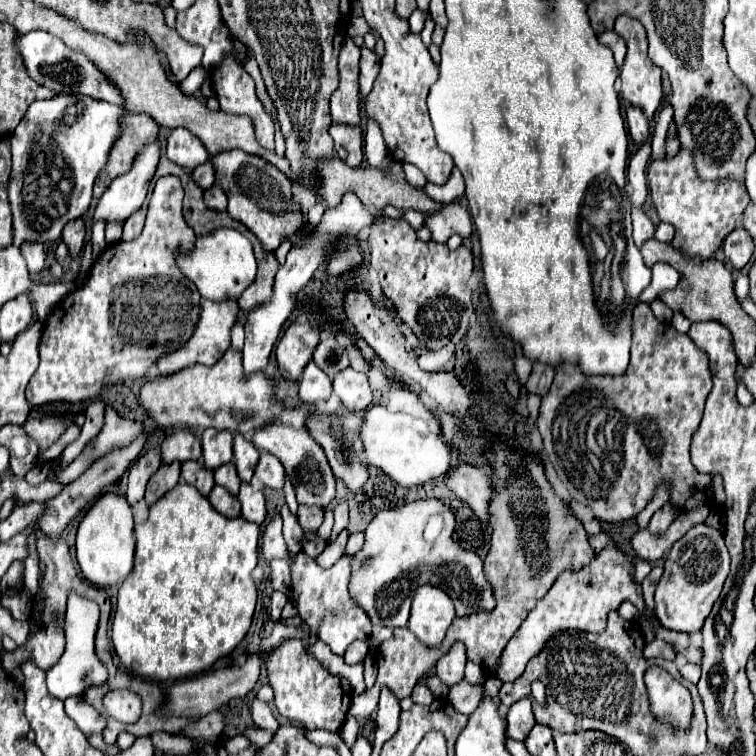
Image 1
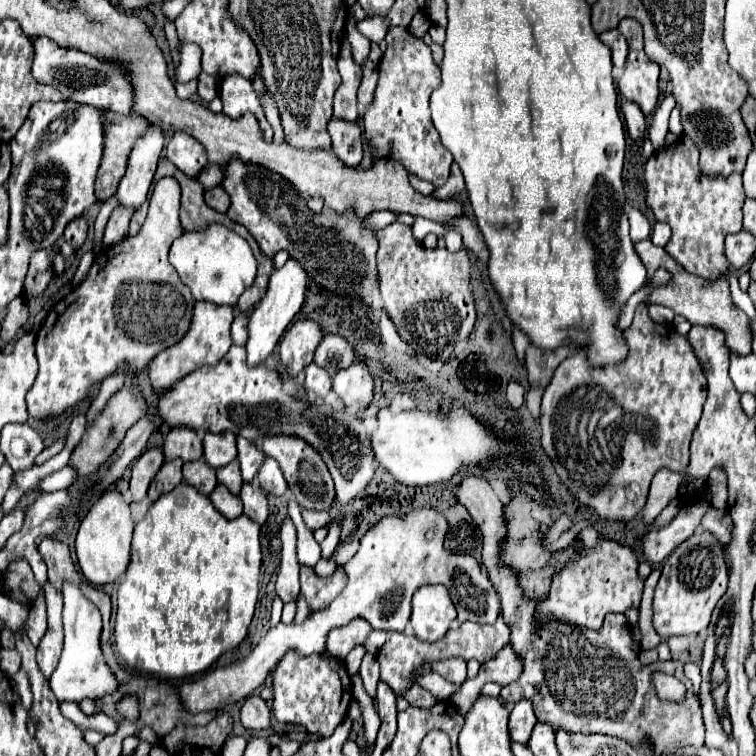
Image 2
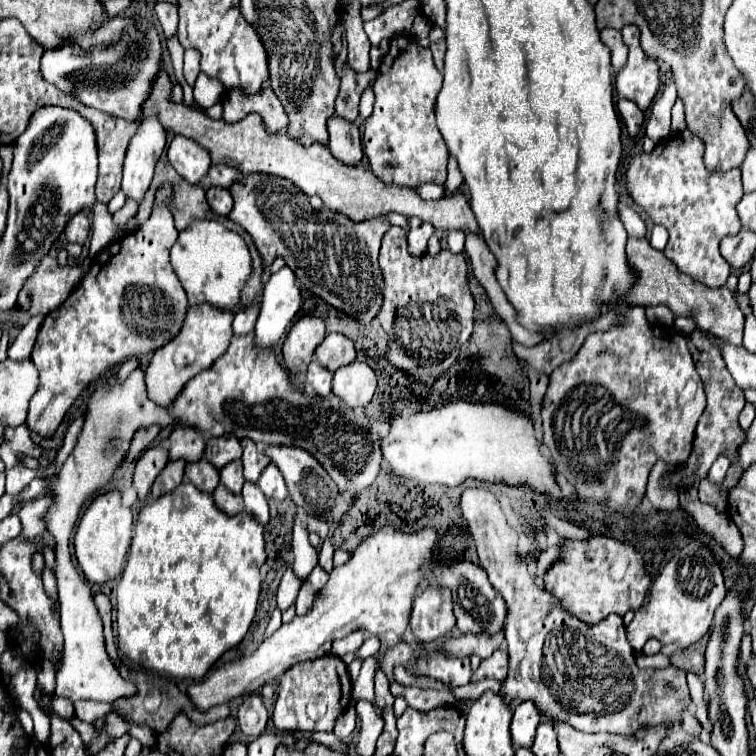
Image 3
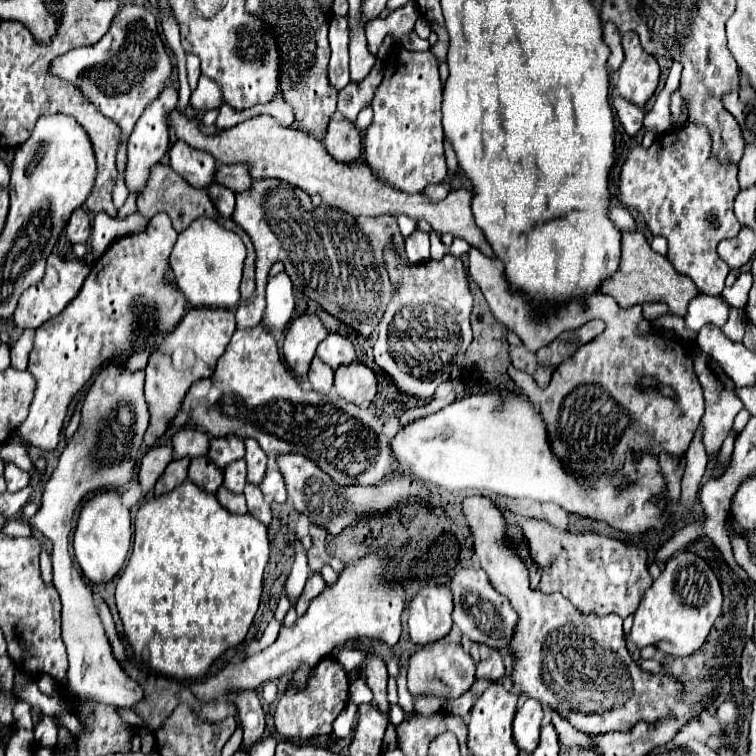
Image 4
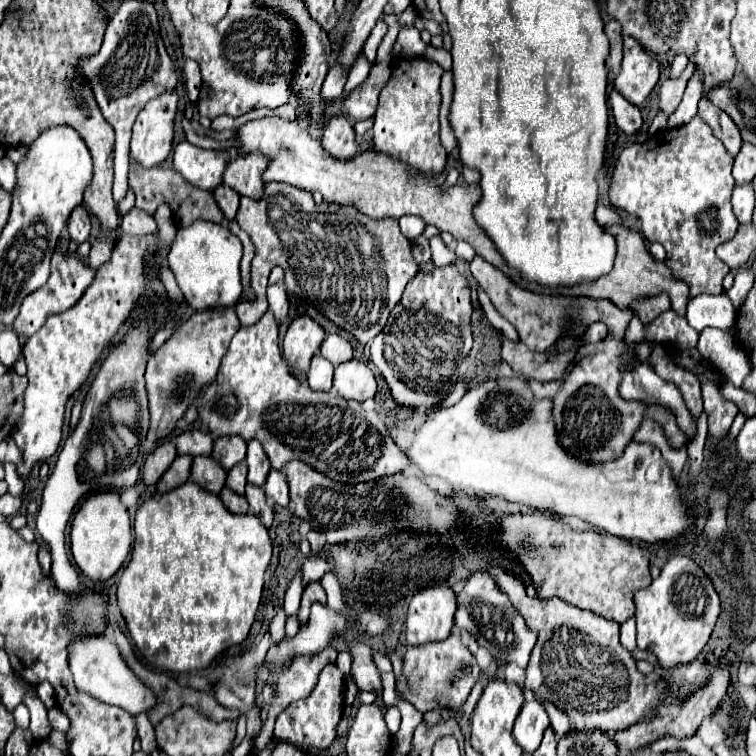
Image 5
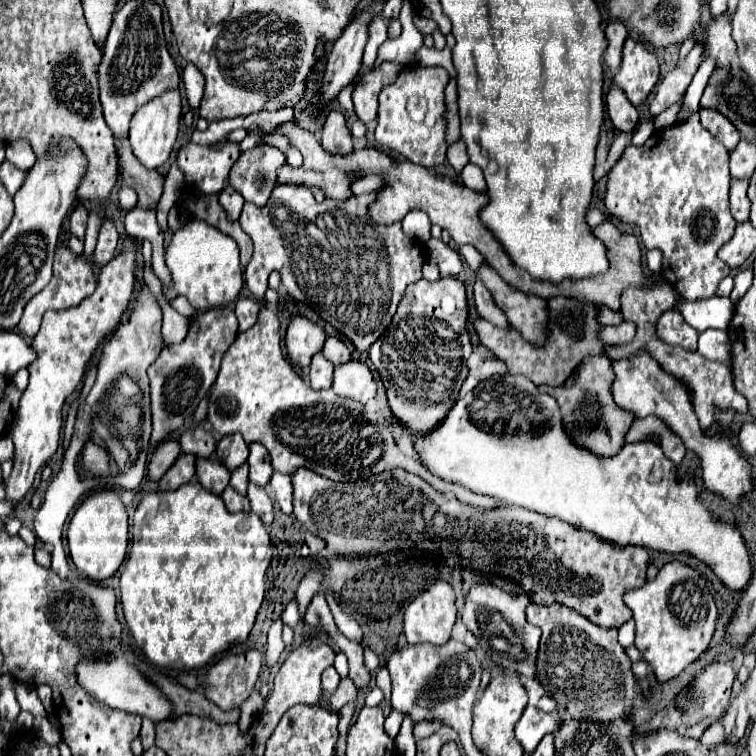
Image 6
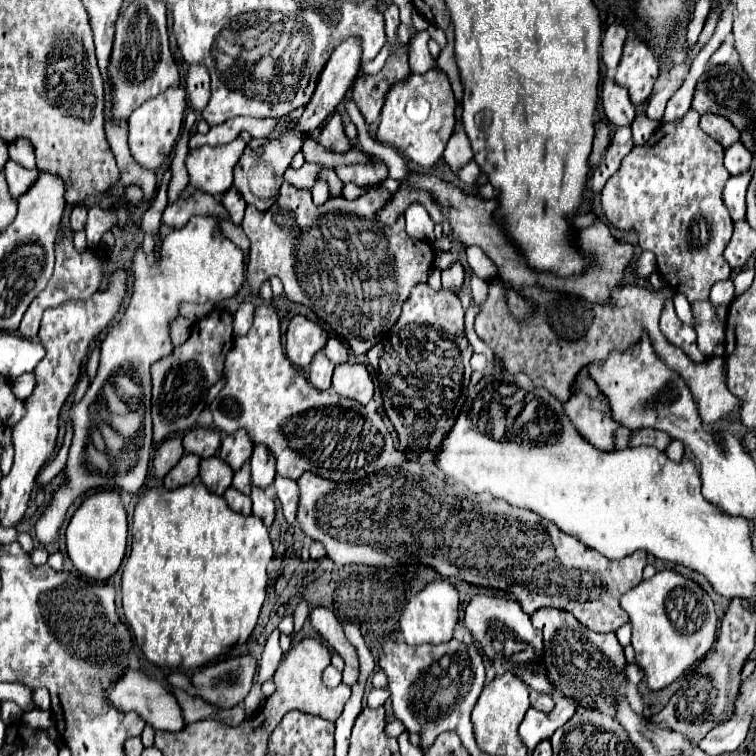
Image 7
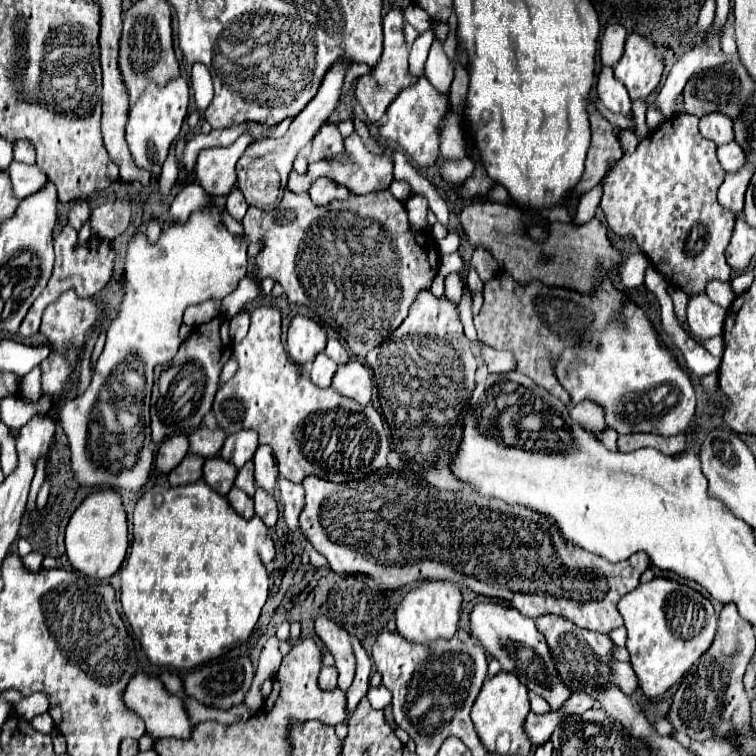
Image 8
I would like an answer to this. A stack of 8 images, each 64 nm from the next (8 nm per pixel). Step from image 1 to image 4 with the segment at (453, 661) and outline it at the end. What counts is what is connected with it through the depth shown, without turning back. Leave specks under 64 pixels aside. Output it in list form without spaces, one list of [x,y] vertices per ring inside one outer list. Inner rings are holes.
[[[438,640],[434,644],[430,644],[430,646],[422,646],[418,652],[414,652],[410,656],[410,664],[408,664],[408,688],[410,688],[412,696],[416,696],[416,694],[436,694],[436,696],[440,696],[438,692],[432,692],[432,686],[430,686],[430,682],[438,678],[440,682],[444,682],[448,686],[448,698],[458,698],[458,696],[462,696],[472,686],[472,682],[474,682],[474,670],[476,670],[476,664],[470,658],[468,650],[464,650],[464,646],[460,646],[460,642]]]

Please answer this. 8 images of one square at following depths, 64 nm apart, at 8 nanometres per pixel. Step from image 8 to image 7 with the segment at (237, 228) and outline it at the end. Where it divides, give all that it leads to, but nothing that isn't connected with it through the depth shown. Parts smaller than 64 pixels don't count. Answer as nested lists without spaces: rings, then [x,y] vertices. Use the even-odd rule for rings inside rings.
[[[186,186],[184,192],[180,194],[180,198],[174,204],[166,206],[166,210],[162,214],[162,222],[168,228],[182,228],[196,214],[228,218],[228,212],[224,212],[222,204],[216,198],[196,190],[194,186]]]

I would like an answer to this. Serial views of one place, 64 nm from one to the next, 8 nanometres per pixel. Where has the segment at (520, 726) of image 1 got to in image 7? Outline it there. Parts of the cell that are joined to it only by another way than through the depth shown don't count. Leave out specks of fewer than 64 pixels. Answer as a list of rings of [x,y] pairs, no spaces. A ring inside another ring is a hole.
[[[558,698],[556,706],[550,714],[530,708],[518,728],[518,734],[520,734],[522,742],[526,744],[526,748],[534,750],[538,742],[542,742],[544,738],[550,738],[554,734],[554,730],[558,730],[568,718],[572,718],[576,708],[578,708],[578,704],[574,704],[570,698]]]

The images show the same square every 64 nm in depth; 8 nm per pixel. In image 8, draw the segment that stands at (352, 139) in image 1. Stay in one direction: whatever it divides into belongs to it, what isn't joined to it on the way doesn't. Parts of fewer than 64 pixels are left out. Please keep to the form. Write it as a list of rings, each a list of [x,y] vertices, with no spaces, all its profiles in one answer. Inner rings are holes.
[[[326,122],[322,130],[312,140],[312,152],[308,156],[308,162],[318,162],[326,158],[334,158],[344,152],[344,138],[336,124]]]

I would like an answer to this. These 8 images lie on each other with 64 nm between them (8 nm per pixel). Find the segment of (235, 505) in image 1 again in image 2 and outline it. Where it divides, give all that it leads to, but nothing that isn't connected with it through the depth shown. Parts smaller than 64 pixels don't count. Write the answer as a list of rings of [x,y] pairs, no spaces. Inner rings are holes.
[[[216,486],[216,490],[210,494],[212,504],[216,506],[216,510],[220,514],[224,514],[226,518],[238,518],[242,514],[242,502],[238,496],[234,496],[228,488],[224,486]]]

